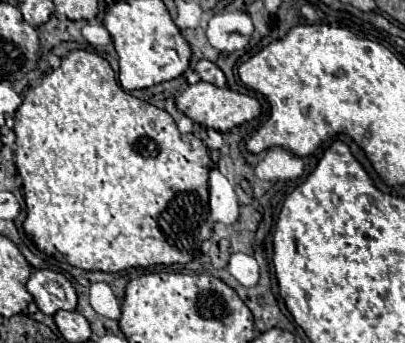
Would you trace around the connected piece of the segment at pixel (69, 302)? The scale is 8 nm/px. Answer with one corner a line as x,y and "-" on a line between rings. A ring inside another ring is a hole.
33,271
27,281
27,291
33,295
37,307
45,315
53,315
59,309
73,311
77,307
77,295
73,285
57,271

